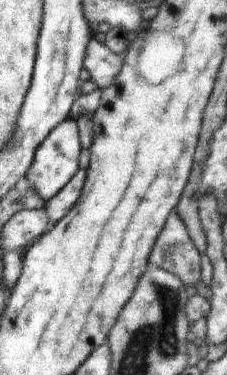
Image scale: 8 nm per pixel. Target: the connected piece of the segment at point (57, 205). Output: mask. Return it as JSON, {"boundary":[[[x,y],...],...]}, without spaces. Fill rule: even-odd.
{"boundary":[[[79,169],[75,176],[57,195],[52,199],[45,202],[45,211],[49,215],[50,227],[57,224],[71,209],[73,209],[75,203],[81,197],[81,191],[85,185],[85,179],[87,171],[85,169]]]}

